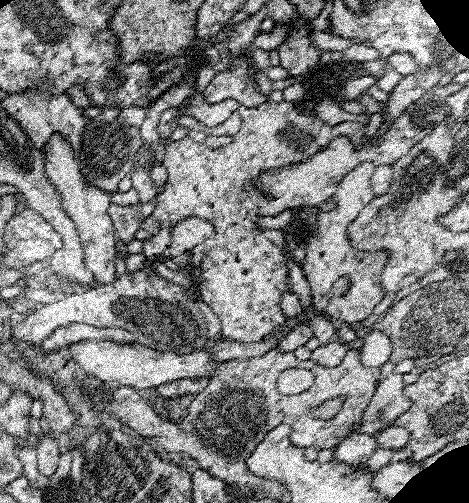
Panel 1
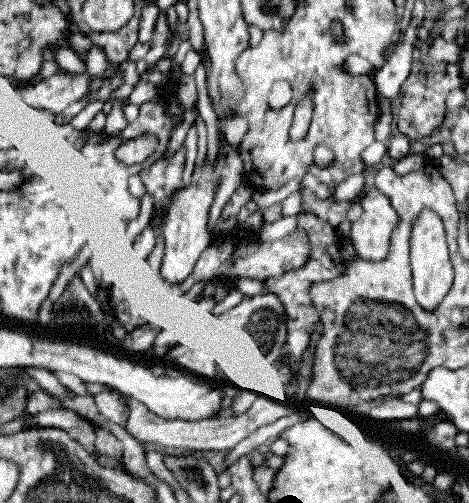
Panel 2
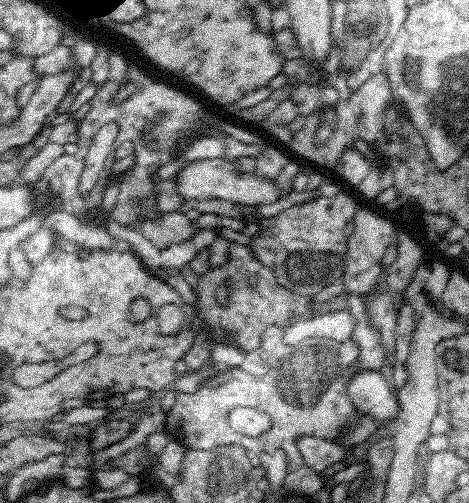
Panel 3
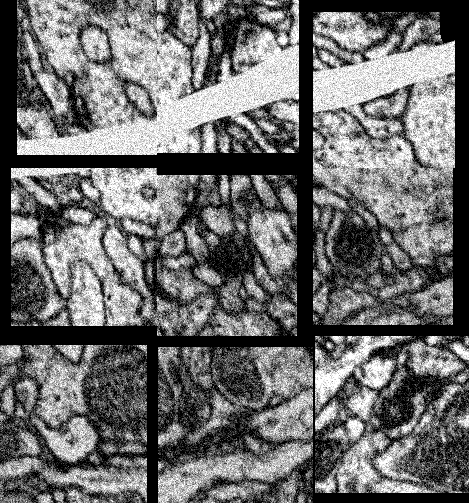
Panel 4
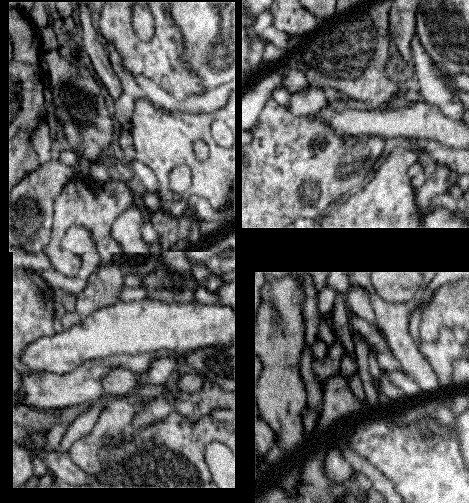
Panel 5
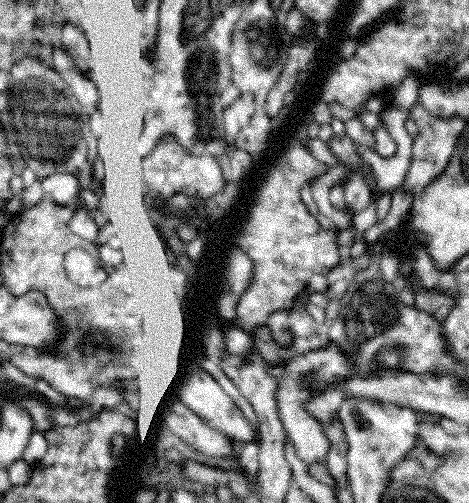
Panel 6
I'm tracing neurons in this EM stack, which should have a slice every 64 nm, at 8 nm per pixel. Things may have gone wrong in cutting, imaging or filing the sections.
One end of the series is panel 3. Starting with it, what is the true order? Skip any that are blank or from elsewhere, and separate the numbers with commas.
3, 4, 2, 5, 1, 6

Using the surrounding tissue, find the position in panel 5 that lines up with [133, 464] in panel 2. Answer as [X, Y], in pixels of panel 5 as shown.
[91, 420]

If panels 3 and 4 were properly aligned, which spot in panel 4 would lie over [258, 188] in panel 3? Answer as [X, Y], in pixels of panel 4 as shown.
[287, 291]

